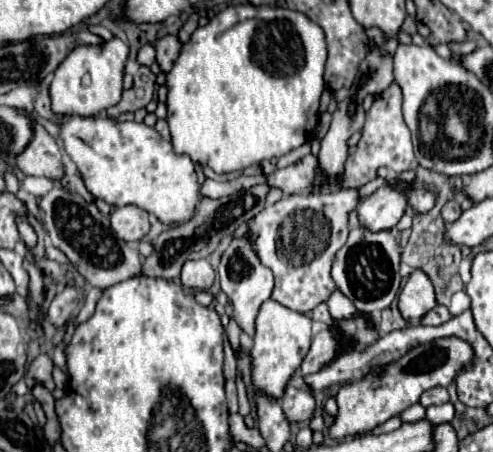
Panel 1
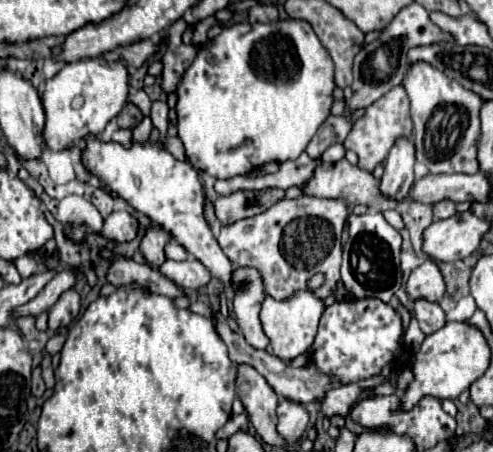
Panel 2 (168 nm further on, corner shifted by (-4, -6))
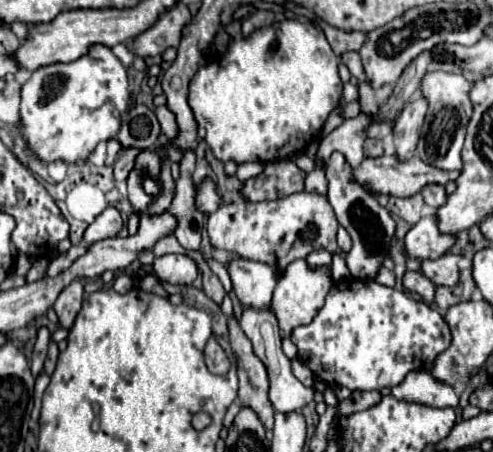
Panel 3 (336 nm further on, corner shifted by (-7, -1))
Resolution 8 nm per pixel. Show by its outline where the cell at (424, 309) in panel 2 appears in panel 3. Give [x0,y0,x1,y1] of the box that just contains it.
[403,271,435,305]

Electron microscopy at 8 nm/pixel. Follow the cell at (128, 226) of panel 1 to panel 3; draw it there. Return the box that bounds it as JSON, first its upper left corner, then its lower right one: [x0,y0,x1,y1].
[83,207,123,245]

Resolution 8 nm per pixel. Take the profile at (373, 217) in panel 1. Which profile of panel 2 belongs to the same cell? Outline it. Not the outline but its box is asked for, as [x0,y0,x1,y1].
[380,138,414,202]

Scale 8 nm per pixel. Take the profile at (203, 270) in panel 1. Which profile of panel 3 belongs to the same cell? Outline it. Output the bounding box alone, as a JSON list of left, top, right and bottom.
[153,255,199,285]

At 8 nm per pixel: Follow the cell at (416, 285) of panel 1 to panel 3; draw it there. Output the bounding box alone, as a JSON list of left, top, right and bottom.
[421,253,461,287]

